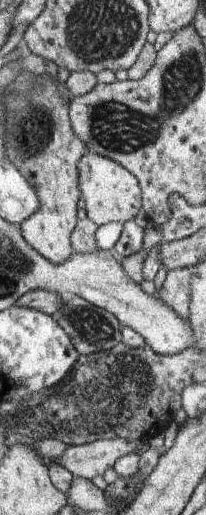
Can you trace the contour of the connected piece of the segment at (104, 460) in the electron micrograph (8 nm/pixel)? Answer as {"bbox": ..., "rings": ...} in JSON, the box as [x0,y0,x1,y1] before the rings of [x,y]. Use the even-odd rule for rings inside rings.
{"bbox":[46,437,143,481],"rings":[[[116,437],[112,440],[95,440],[88,444],[69,445],[59,457],[46,462],[47,464],[56,463],[63,466],[65,469],[68,469],[68,472],[71,472],[74,478],[82,477],[91,481],[95,476],[102,476],[104,470],[110,468],[117,458],[130,453],[140,454],[143,450],[139,449],[139,441],[142,443],[142,440],[127,441],[126,439]]]}

